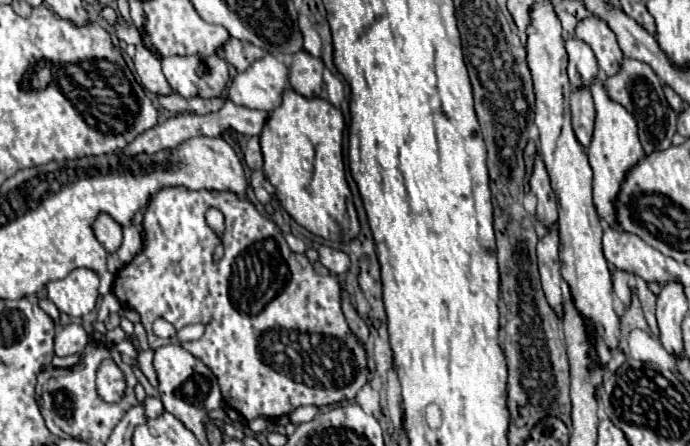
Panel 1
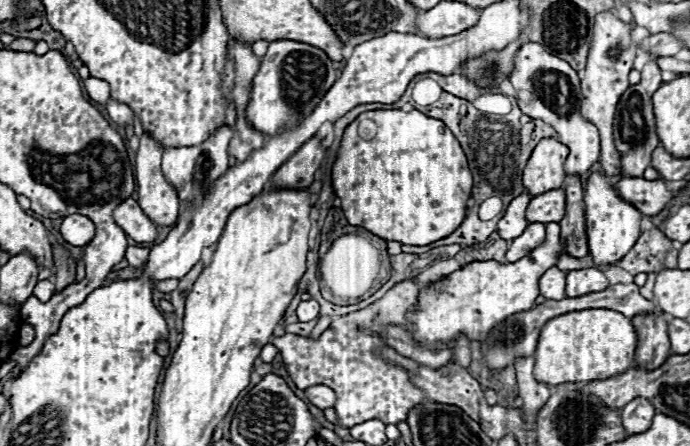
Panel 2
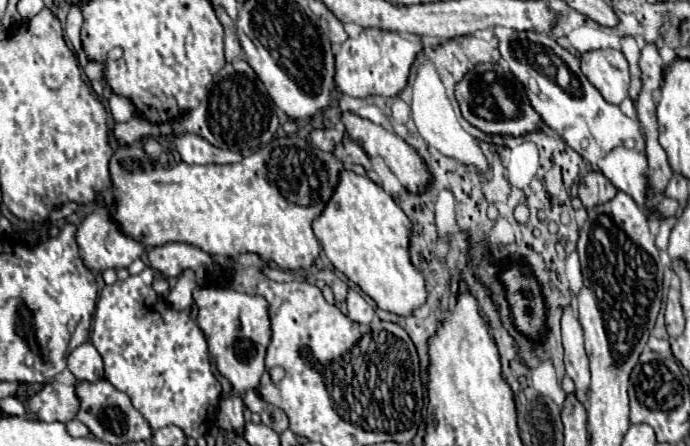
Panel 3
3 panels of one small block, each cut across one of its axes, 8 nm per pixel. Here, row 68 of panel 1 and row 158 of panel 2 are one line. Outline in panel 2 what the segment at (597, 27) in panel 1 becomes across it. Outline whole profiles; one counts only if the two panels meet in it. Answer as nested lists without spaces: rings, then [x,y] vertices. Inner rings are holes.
[[[600,12],[594,22],[592,30],[592,42],[588,50],[588,62],[584,68],[584,78],[582,78],[582,92],[584,98],[580,100],[582,106],[582,116],[600,130],[600,164],[610,176],[620,174],[620,162],[618,162],[618,150],[614,150],[614,138],[612,138],[612,122],[614,122],[614,110],[618,104],[618,98],[624,94],[624,90],[630,86],[628,82],[628,72],[632,70],[638,44],[632,42],[630,38],[632,26],[628,22],[622,22],[616,18],[612,12]]]

